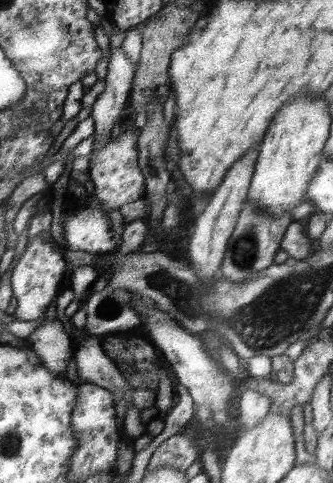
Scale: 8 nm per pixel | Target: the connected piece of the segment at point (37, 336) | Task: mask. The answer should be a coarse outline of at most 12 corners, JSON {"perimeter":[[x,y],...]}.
{"perimeter":[[57,316],[26,341],[51,372],[66,372],[74,346]]}

